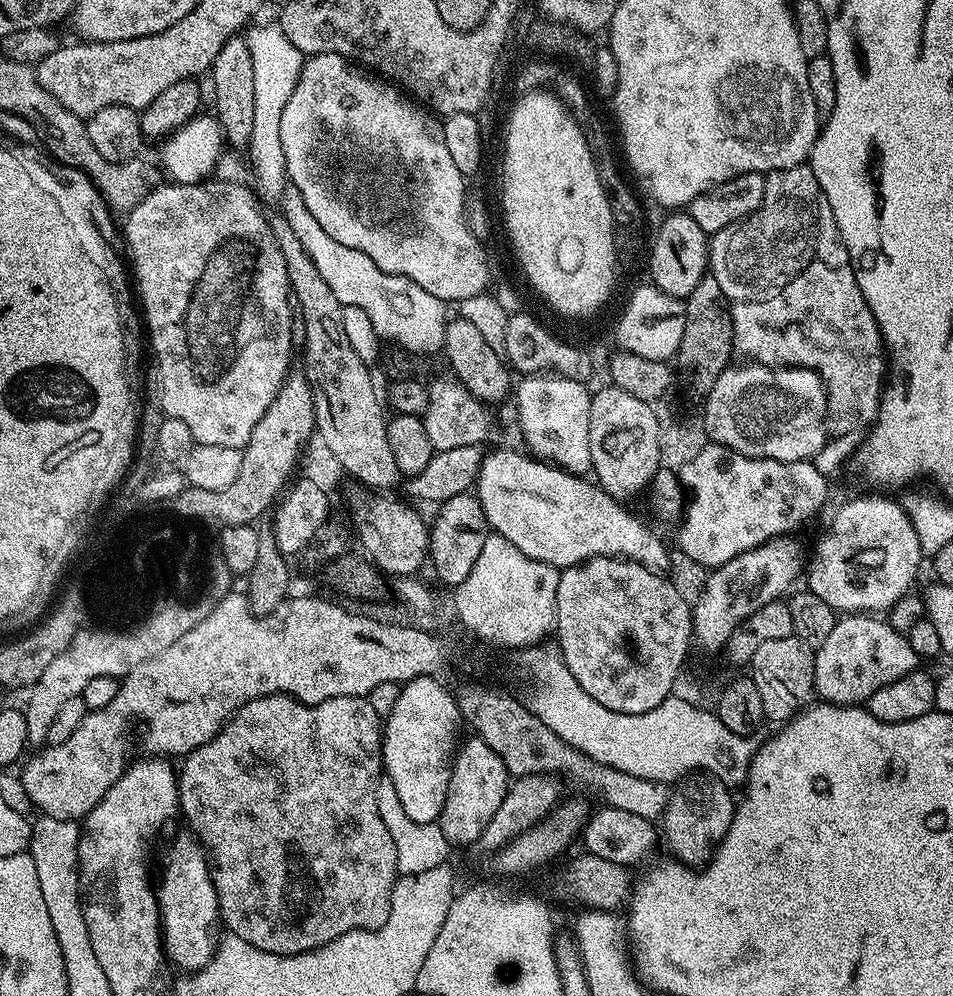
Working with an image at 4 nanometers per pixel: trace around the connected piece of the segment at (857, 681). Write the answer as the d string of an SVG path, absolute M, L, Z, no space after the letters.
M847 614L837 619L826 642L815 649L814 692L821 701L863 705L882 686L898 682L921 667L922 657L914 654L907 635L894 630L887 619L872 614Z

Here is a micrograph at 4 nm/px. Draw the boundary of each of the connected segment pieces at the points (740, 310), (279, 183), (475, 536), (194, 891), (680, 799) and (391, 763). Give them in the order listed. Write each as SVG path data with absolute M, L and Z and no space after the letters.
M813 259L786 286L763 298L742 300L731 305L732 347L735 355L749 361L785 368L809 368L822 378L828 395L826 428L833 437L867 429L880 409L880 394L886 383L886 349L880 327L858 290L858 278L851 267L835 268Z
M279 23L259 24L249 27L246 32L250 59L254 62L254 130L250 134L246 155L252 163L252 176L256 179L259 195L279 201L284 195L288 171L280 137L282 110L286 110L286 102L290 102L290 94L294 94L306 57L294 42L290 42L290 38L286 38L286 34L282 34Z
M460 493L441 503L435 510L436 517L431 517L428 530L428 560L430 568L444 584L455 586L466 582L470 570L474 570L474 562L478 562L478 554L482 554L482 545L490 535L488 519L475 495Z
M187 835L178 837L168 852L164 873L158 876L156 900L160 903L160 922L167 959L191 974L205 968L216 953L216 924L218 928L222 919L210 861L195 835Z
M691 774L675 781L668 793L668 805L662 817L662 836L668 839L668 848L679 863L689 866L703 866L712 858L716 847L723 842L725 834L730 830L730 822L736 813L737 801L732 800L733 789L724 785L716 776L707 774Z
M434 676L414 678L403 685L398 694L398 703L382 724L382 768L386 779L394 782L394 791L406 818L414 818L416 824L437 823L446 802L446 790L452 777L452 761L458 751L456 735L462 729L460 711L456 705L456 696L448 693Z

